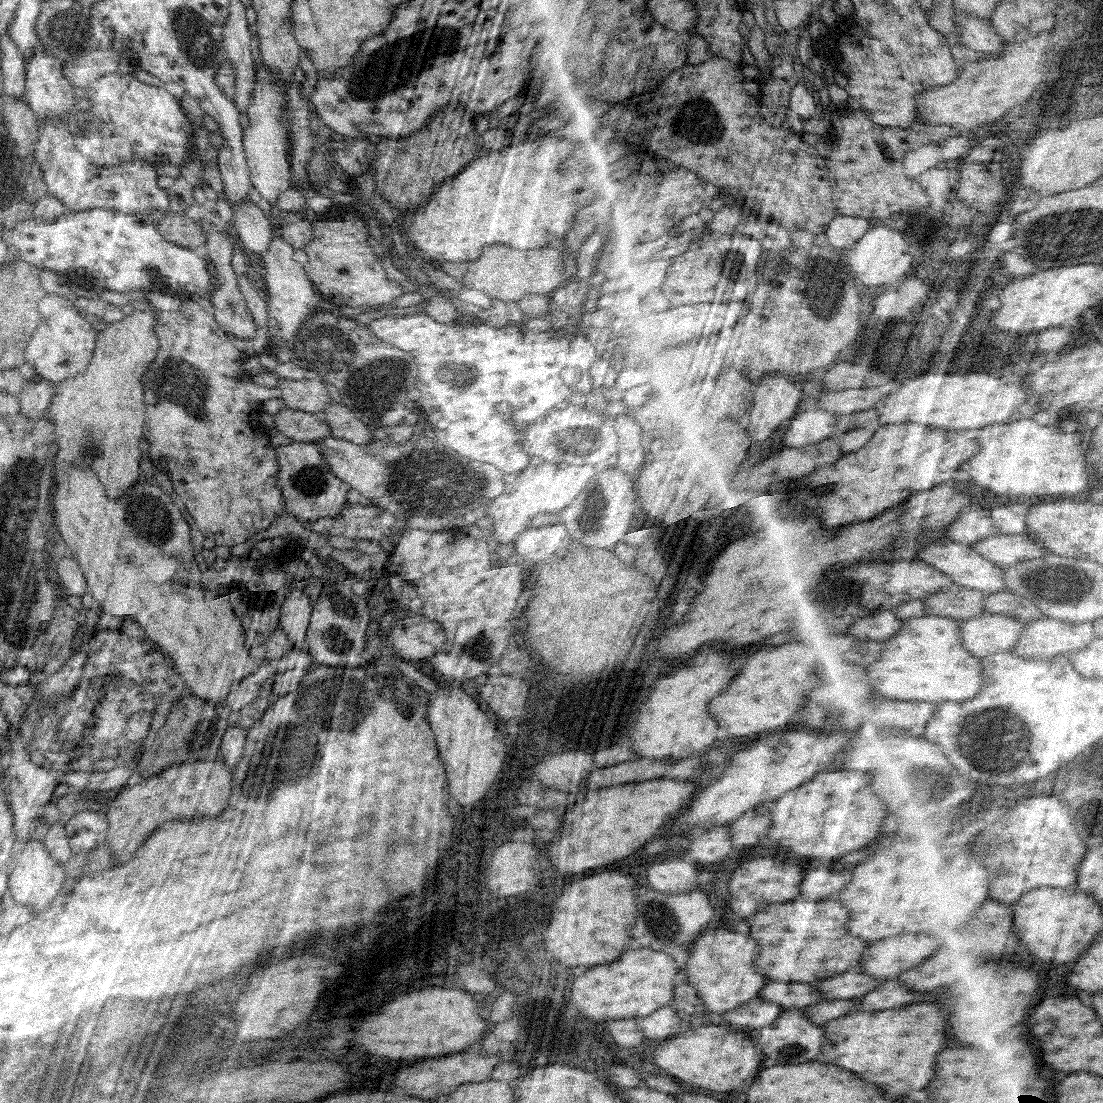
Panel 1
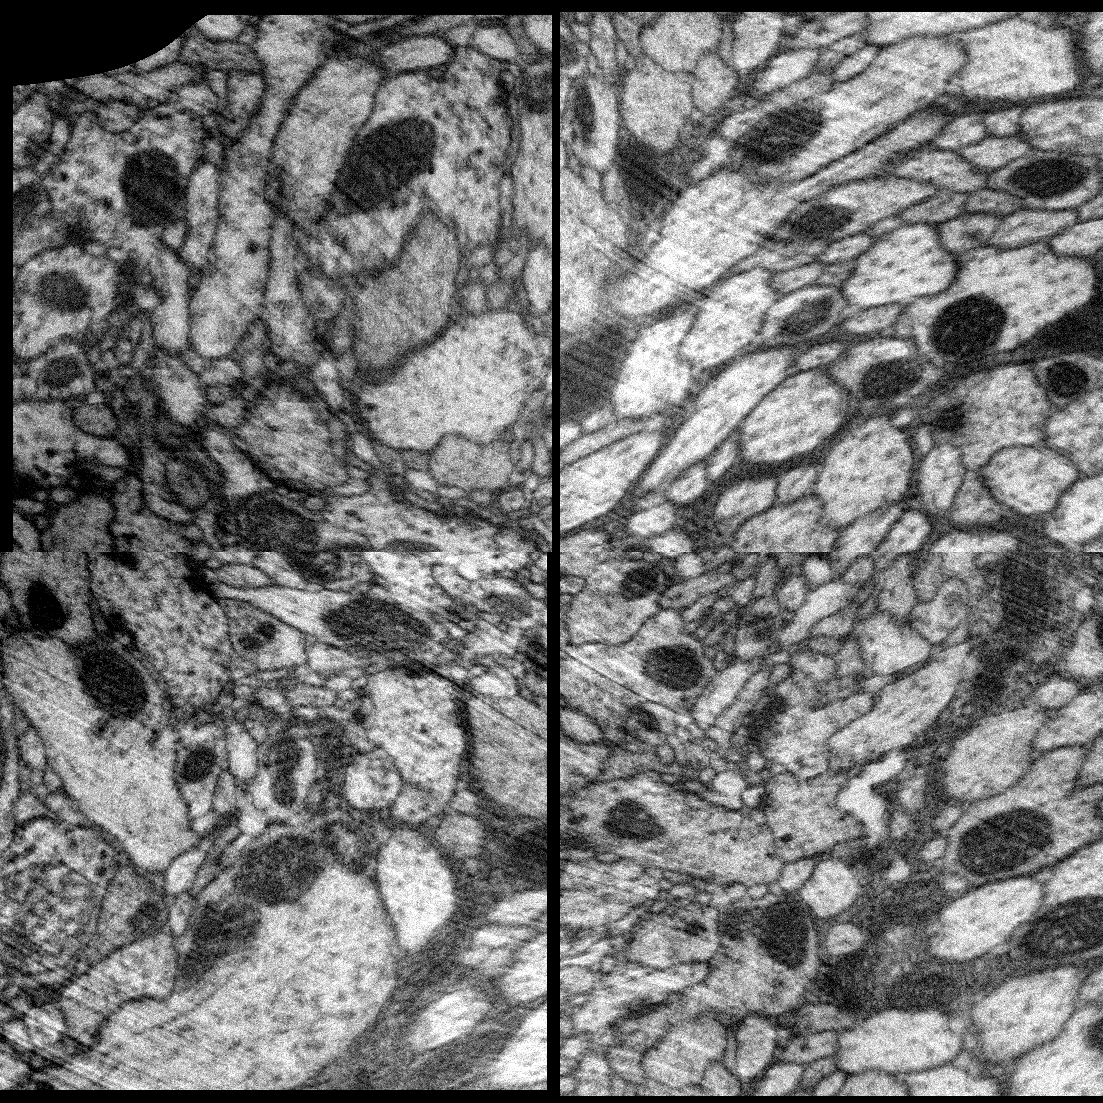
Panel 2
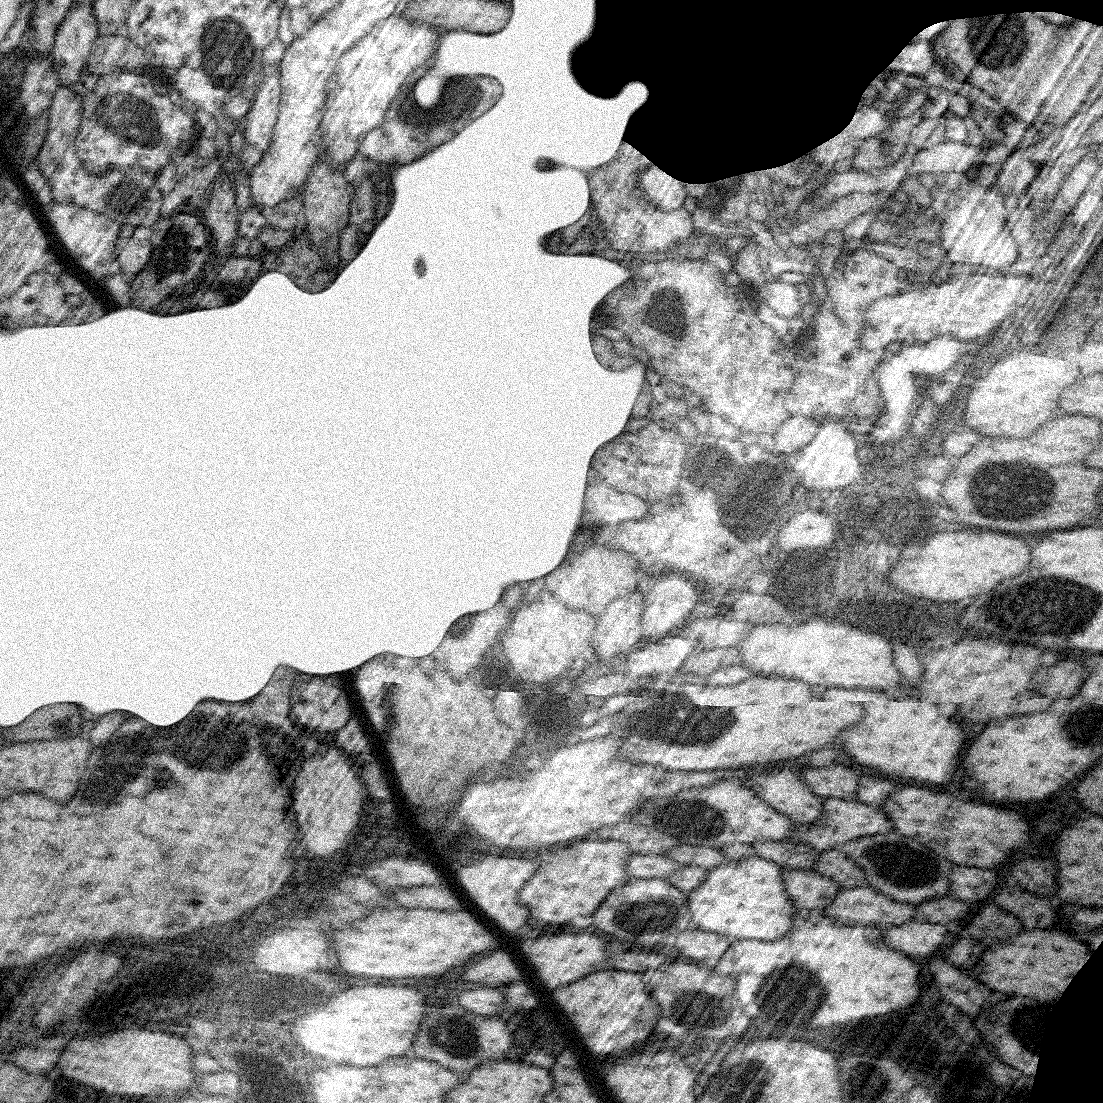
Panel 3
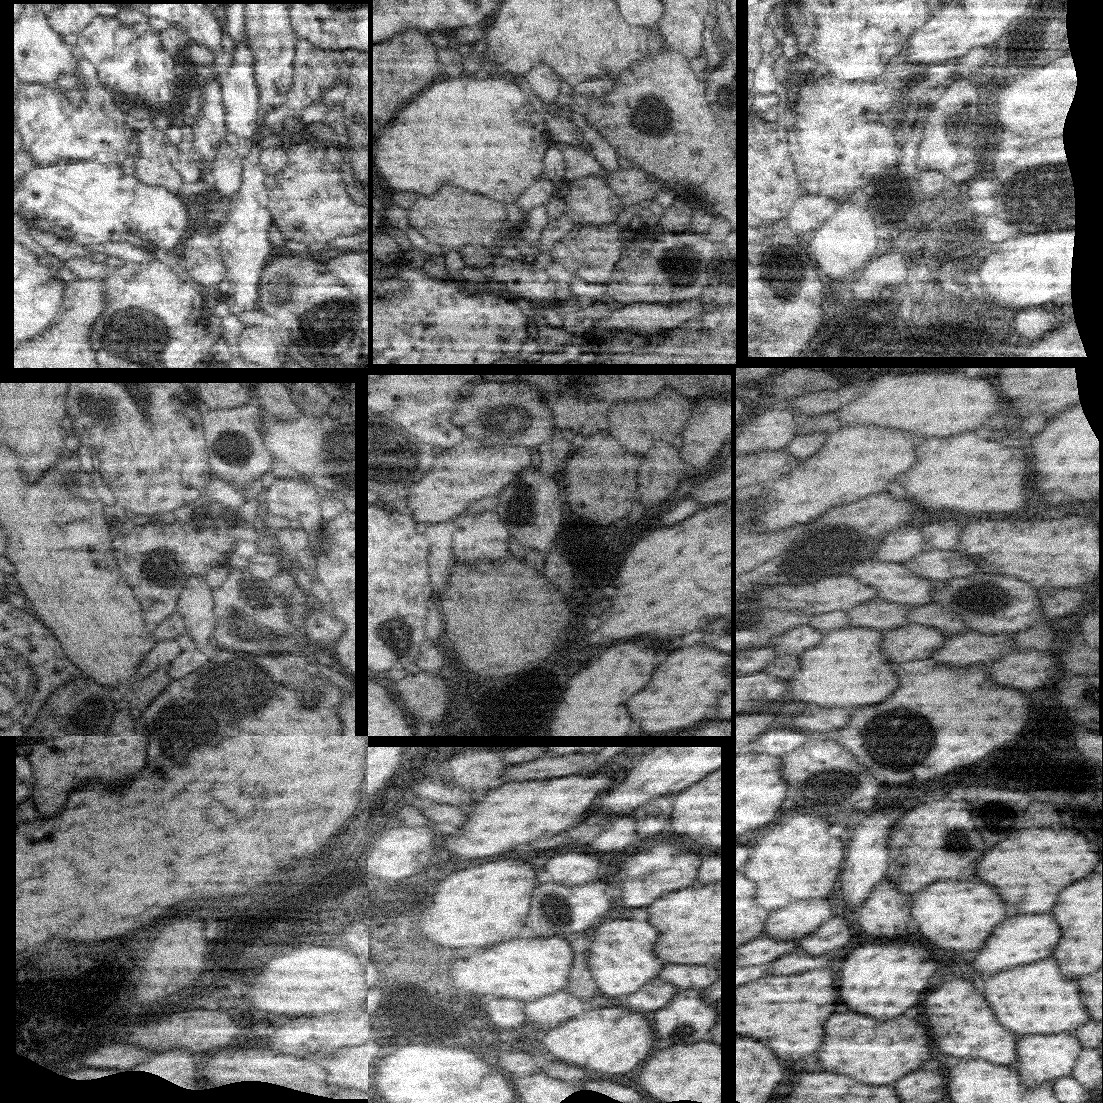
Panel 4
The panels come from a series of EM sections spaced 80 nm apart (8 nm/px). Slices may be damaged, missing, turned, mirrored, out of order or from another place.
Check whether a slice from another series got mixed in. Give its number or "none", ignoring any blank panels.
none

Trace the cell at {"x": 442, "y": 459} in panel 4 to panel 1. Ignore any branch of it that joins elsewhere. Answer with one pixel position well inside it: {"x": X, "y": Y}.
{"x": 539, "y": 490}

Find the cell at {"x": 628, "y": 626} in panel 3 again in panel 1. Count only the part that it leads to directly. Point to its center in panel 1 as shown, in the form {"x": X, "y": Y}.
{"x": 724, "y": 451}

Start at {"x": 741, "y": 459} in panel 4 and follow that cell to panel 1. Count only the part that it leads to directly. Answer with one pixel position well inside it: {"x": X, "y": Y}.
{"x": 792, "y": 463}

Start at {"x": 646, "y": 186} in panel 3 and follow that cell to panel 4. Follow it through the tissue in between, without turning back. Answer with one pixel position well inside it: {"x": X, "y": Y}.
{"x": 638, "y": 7}

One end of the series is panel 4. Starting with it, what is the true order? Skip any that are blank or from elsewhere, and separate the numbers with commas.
4, 1, 2, 3

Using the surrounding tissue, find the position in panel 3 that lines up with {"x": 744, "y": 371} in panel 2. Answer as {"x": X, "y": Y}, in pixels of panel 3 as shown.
{"x": 580, "y": 941}

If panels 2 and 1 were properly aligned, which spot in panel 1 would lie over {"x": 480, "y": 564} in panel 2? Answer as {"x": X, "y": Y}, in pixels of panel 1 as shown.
{"x": 543, "y": 398}

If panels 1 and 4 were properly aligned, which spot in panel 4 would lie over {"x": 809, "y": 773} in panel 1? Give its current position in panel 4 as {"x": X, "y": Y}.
{"x": 700, "y": 771}

